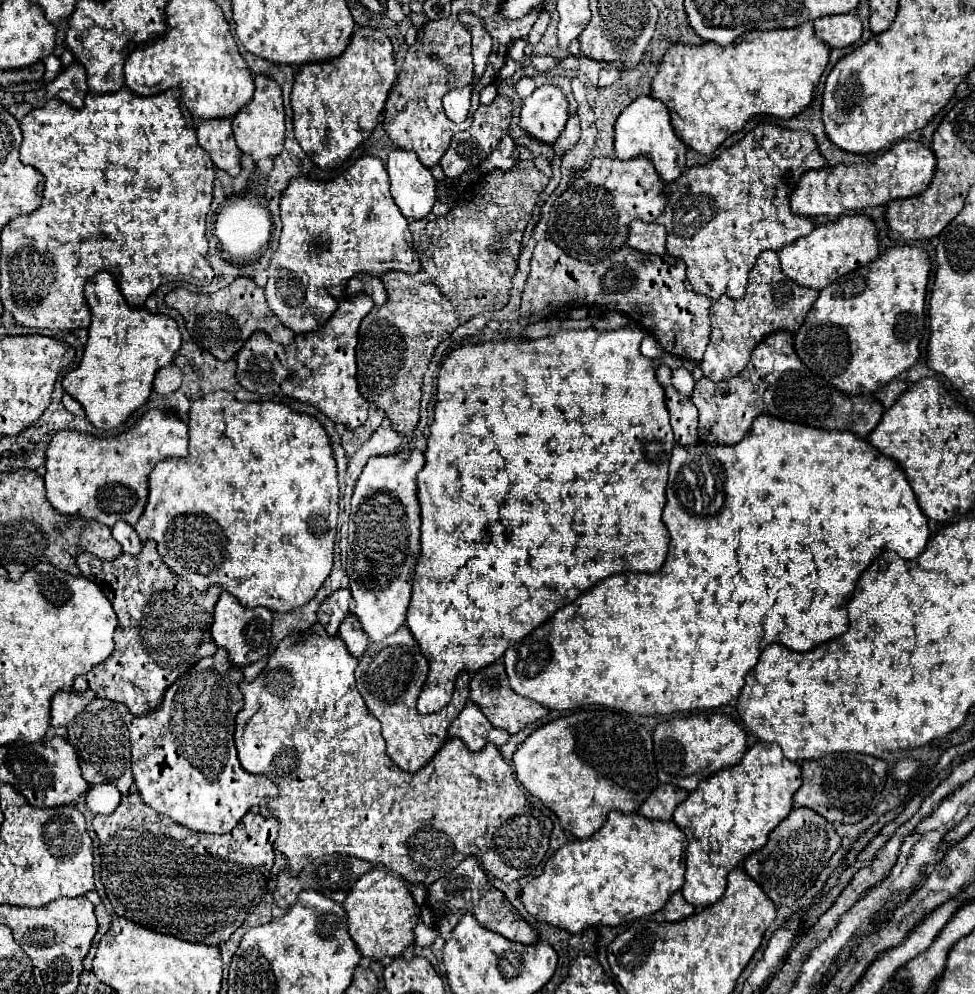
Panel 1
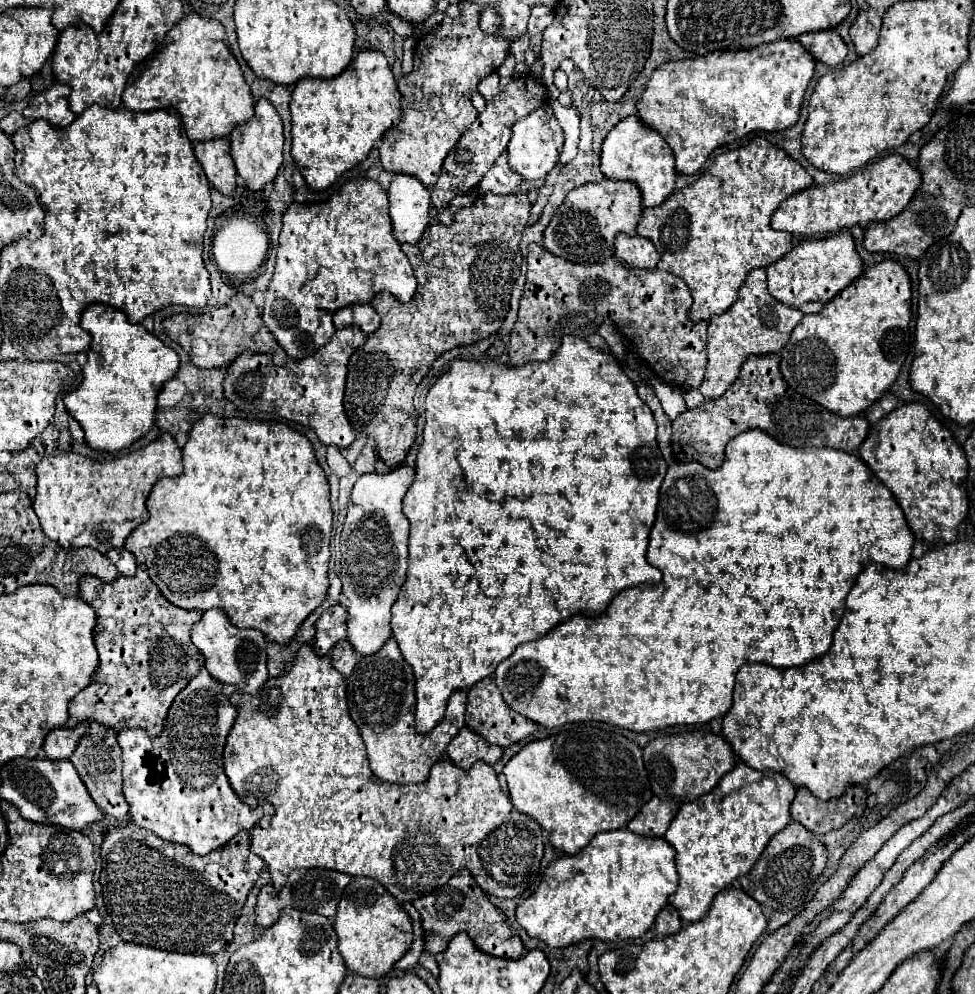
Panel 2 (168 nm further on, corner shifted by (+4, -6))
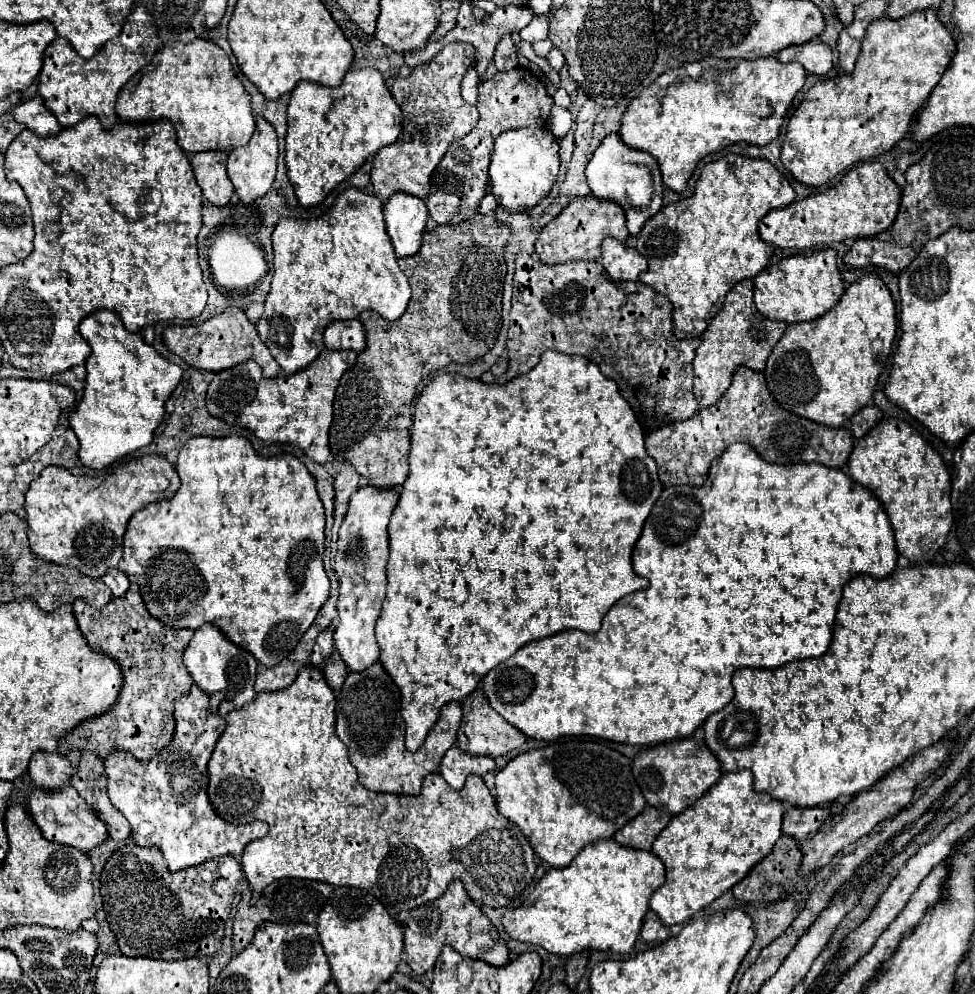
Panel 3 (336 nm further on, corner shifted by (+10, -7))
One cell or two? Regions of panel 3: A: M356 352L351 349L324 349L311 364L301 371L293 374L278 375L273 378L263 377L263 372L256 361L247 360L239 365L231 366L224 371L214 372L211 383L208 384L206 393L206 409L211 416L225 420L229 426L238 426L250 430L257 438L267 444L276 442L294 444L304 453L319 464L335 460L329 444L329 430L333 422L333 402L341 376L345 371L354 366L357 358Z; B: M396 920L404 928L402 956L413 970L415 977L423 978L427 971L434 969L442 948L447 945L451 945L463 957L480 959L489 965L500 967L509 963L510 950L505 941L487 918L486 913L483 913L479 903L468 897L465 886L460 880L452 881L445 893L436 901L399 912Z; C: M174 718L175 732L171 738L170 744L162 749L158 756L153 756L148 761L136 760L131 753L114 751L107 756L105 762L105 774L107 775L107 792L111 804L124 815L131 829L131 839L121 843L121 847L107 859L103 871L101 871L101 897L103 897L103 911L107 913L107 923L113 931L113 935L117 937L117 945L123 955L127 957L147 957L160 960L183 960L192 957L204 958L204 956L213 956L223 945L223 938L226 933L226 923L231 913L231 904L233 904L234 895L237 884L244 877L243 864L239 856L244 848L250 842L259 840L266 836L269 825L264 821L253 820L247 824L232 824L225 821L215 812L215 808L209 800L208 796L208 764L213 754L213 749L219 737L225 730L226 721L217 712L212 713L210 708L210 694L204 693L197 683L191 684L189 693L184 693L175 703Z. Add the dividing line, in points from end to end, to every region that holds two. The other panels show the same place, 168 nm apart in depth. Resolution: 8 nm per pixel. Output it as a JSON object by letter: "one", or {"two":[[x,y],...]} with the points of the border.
{"A":"one","B":"one","C":{"two":[[131,838],[136,844],[156,847],[173,872],[215,856],[238,857]]}}

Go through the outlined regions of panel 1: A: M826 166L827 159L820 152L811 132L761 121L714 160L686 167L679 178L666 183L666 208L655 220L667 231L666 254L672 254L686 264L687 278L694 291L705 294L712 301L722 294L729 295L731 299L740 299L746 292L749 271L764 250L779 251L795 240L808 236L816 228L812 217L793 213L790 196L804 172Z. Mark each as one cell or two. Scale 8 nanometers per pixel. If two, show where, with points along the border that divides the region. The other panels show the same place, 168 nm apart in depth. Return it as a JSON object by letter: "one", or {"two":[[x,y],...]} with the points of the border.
{"A":"one"}

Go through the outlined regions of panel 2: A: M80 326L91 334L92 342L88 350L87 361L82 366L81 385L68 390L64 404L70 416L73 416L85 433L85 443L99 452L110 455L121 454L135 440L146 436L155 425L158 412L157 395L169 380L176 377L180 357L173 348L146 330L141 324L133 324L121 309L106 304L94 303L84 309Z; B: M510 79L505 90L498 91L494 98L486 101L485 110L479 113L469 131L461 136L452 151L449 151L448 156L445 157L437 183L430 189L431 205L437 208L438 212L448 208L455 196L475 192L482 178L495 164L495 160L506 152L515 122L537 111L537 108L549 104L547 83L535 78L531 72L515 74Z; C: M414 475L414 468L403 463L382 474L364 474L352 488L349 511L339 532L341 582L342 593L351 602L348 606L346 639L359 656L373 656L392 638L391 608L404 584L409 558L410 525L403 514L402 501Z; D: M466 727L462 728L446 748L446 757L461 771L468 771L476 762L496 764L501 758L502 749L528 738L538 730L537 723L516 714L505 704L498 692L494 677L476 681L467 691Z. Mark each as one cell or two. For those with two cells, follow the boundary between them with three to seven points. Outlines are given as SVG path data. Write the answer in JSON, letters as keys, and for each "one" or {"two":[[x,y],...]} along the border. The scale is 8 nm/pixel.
{"A":"one","B":"one","C":"one","D":{"two":[[466,726],[485,742],[502,748]]}}

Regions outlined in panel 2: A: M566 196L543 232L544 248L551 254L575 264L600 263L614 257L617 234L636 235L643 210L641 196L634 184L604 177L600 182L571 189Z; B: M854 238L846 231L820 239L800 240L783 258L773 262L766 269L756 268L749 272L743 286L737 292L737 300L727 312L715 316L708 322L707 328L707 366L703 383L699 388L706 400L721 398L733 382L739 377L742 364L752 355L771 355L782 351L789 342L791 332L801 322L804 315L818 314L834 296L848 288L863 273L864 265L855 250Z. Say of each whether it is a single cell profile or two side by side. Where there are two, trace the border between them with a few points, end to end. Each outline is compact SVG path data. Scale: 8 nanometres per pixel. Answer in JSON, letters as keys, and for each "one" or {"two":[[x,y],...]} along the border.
{"A":"one","B":{"two":[[766,269],[768,293],[774,299],[788,307],[795,307],[804,314]]}}

